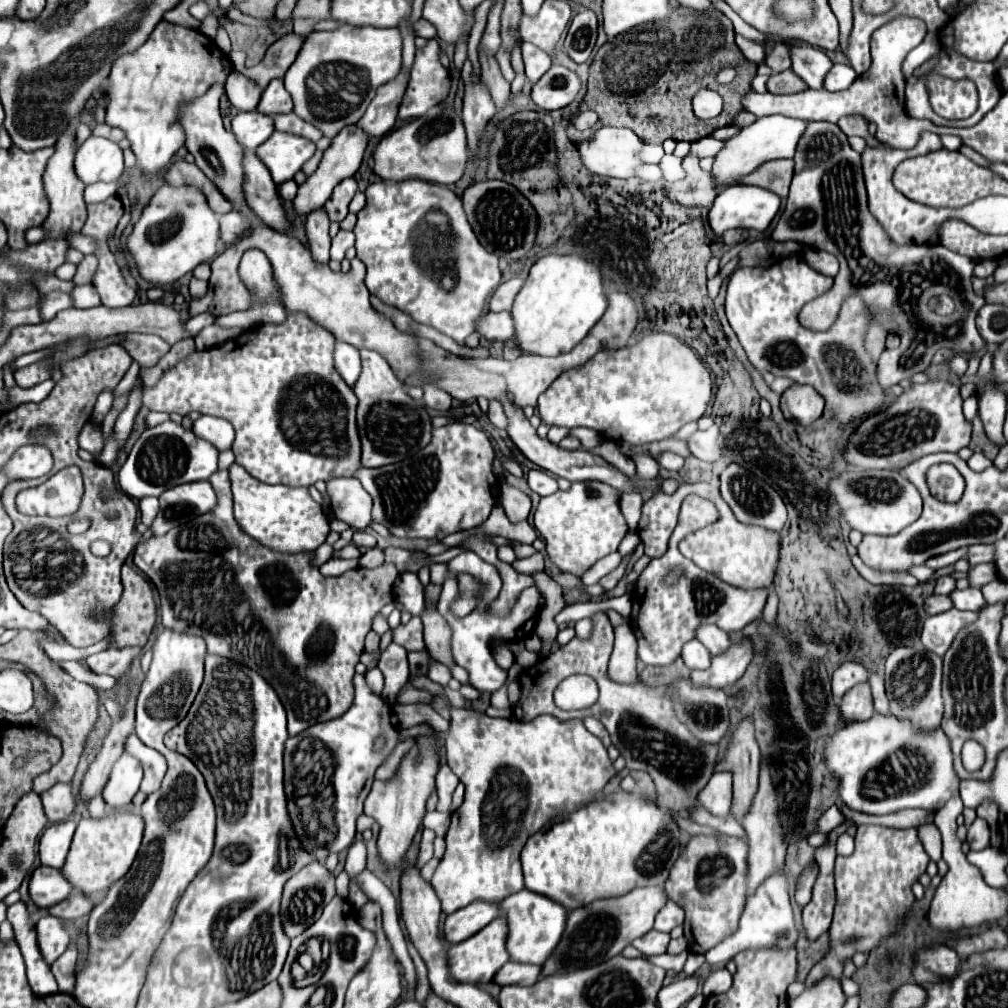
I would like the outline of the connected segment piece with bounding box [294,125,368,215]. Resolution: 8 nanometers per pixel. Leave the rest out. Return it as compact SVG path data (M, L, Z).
M350 125L350 127L344 127L330 143L330 147L324 151L322 155L322 161L318 165L318 169L298 187L298 195L294 199L294 215L308 215L310 211L322 207L326 203L326 199L332 195L332 189L346 177L352 177L360 163L362 163L362 157L364 157L364 151L366 151L366 145L368 145L368 137L366 133L356 127L356 125Z

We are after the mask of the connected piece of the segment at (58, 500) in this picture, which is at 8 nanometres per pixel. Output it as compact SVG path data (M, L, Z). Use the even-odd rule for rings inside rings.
M66 467L58 471L44 483L44 489L38 487L38 495L44 497L44 503L50 505L54 517L74 515L82 499L82 475L78 467Z

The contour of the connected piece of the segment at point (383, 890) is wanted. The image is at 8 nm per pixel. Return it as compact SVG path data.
M368 869L358 877L358 883L360 883L362 891L368 895L368 899L380 903L382 915L384 915L384 931L386 931L392 947L394 947L394 955L396 955L398 963L404 969L404 979L408 983L408 989L410 989L410 993L414 993L414 989L416 989L416 969L414 969L414 963L408 955L404 935L400 931L400 925L398 925L396 899L392 897L390 889L376 875L372 875Z

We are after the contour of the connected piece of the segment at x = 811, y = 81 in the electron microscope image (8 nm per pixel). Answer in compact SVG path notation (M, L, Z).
M792 43L790 45L790 59L792 59L792 71L810 87L820 89L822 77L826 77L826 71L832 67L832 61L826 57L822 49L816 49L808 43Z

